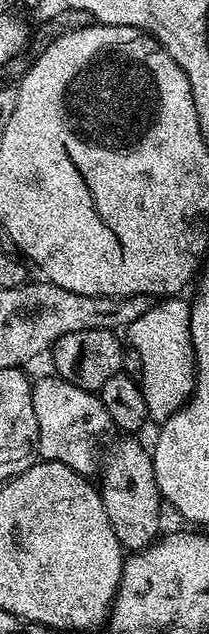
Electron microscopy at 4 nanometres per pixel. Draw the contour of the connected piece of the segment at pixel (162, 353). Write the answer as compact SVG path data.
M162 299L154 304L134 325L128 334L134 340L134 349L142 356L141 384L146 402L150 404L150 416L155 422L167 421L177 409L190 400L192 392L192 335L190 334L190 301Z

